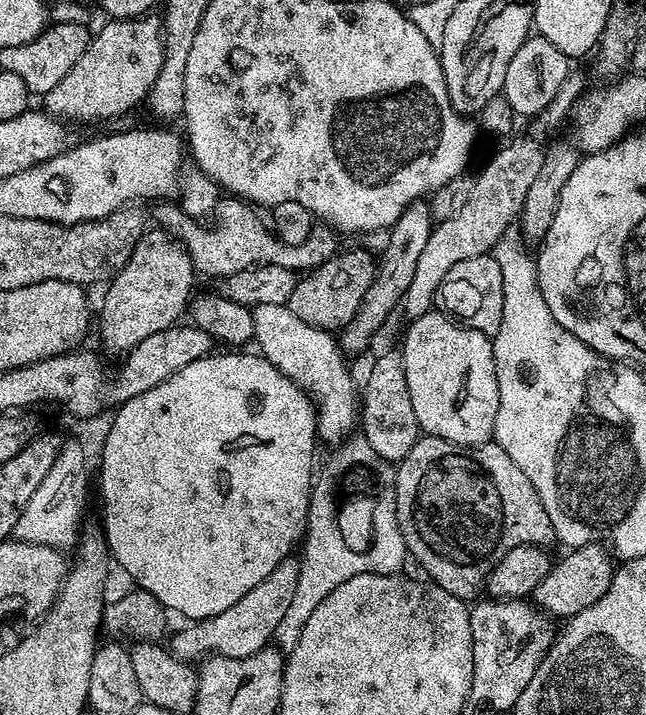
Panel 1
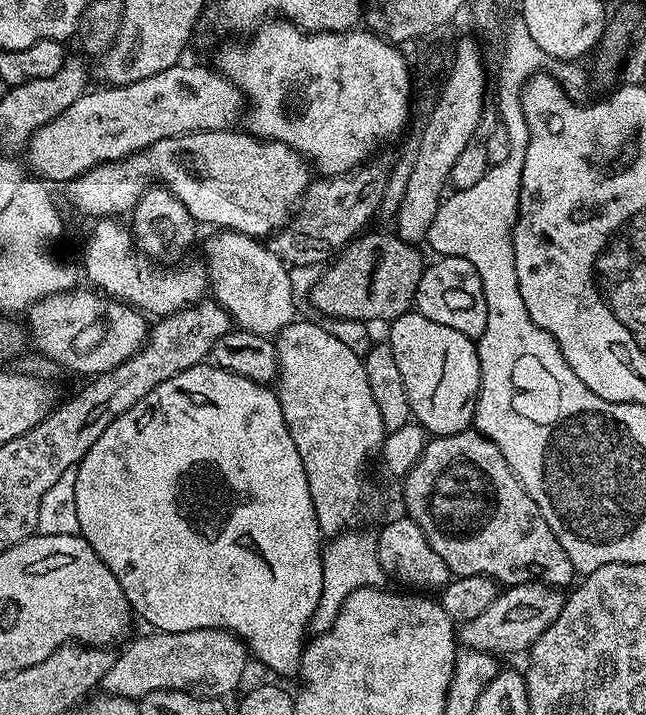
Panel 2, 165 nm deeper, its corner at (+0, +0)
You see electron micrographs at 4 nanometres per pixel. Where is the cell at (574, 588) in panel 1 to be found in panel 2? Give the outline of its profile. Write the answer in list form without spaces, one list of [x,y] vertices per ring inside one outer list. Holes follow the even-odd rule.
[[[525,582],[505,587],[494,602],[486,610],[482,610],[482,614],[478,614],[478,618],[463,621],[458,632],[459,643],[464,648],[473,648],[479,652],[523,653],[531,649],[533,642],[552,625],[554,618],[562,614],[565,599],[565,593],[559,587],[539,582]]]

